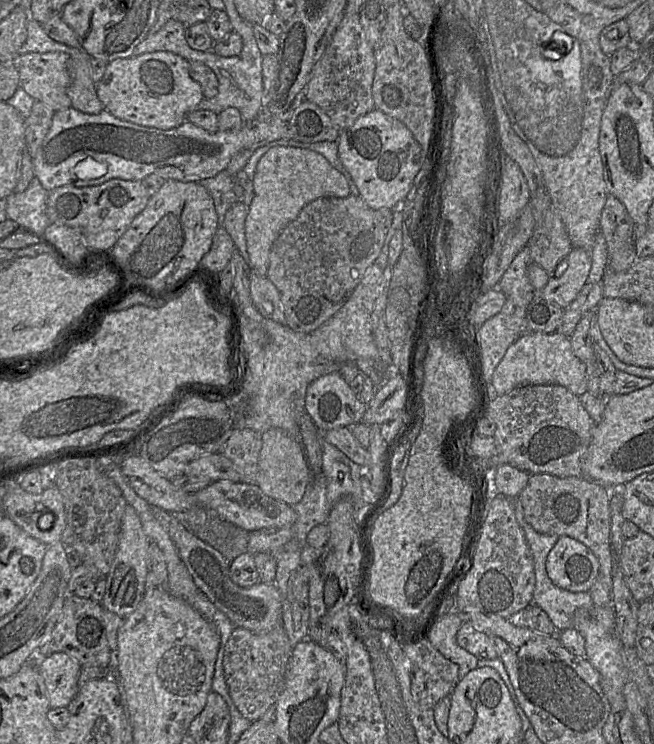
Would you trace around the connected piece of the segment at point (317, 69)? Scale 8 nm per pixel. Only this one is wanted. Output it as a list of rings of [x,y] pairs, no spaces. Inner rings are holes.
[[[345,12],[323,56],[314,66],[312,76],[307,85],[305,98],[322,108],[330,117],[333,124],[340,129],[346,129],[351,126],[358,117],[375,108],[372,95],[374,73],[374,49],[361,25],[360,14],[359,12]]]

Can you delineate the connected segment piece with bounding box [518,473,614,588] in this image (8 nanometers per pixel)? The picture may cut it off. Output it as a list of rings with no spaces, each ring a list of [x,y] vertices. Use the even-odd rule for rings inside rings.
[[[547,473],[530,474],[524,489],[518,499],[524,509],[525,520],[539,533],[555,534],[558,537],[568,536],[586,545],[597,557],[600,564],[600,575],[606,578],[611,588],[611,575],[613,572],[614,555],[611,549],[611,527],[609,488],[585,477],[557,477]]]

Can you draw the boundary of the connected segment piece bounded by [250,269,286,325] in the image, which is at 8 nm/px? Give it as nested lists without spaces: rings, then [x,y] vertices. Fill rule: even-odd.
[[[250,269],[250,296],[258,312],[267,319],[286,325],[280,293],[267,278]]]

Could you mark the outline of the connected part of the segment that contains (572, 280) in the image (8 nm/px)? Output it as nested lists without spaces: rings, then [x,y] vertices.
[[[573,248],[563,261],[567,268],[562,276],[550,276],[545,287],[536,292],[540,292],[546,300],[565,309],[587,283],[591,269],[591,252]]]

